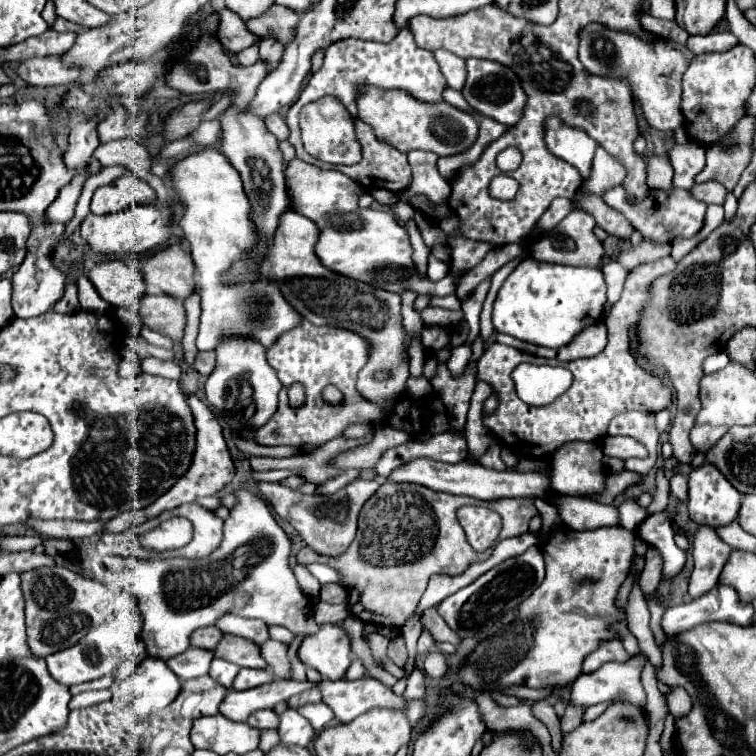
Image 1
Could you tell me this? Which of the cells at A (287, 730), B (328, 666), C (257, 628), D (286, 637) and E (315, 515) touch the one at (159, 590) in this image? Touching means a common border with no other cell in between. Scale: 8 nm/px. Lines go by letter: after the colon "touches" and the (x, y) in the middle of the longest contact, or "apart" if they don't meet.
A: apart
B: touches (314, 633)
C: touches (243, 617)
D: touches (284, 628)
E: touches (265, 501)

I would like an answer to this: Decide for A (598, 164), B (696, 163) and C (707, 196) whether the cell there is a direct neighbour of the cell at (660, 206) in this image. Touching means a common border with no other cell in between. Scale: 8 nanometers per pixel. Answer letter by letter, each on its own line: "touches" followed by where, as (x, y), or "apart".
A: touches (612, 188)
B: touches (680, 188)
C: touches (695, 198)

